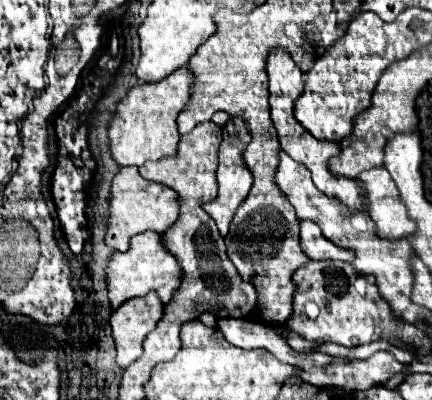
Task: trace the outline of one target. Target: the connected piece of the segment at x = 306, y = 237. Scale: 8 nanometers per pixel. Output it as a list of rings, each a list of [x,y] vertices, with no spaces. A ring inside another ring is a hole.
[[[309,220],[299,222],[299,244],[303,254],[307,254],[311,260],[353,260],[353,252],[345,252],[343,248],[337,248],[335,244],[329,244],[317,224]]]

